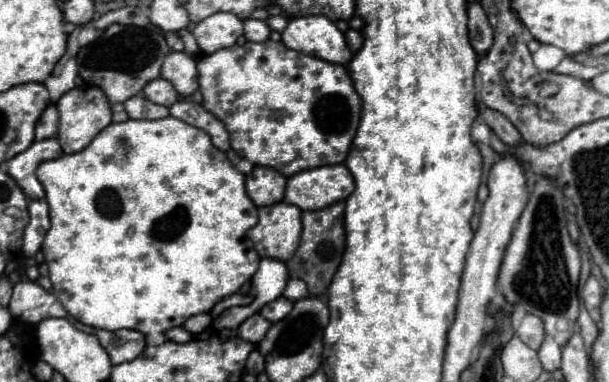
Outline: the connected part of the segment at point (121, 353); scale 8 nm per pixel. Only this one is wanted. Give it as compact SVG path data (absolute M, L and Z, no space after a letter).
M66 317L76 329L82 329L86 333L94 333L100 341L100 345L106 349L106 353L110 355L112 365L124 363L124 361L132 361L134 357L138 357L142 353L142 349L146 347L144 335L138 331L130 331L130 329L118 329L118 331L106 331L106 329L92 329L86 327L82 323L78 323L74 317Z

